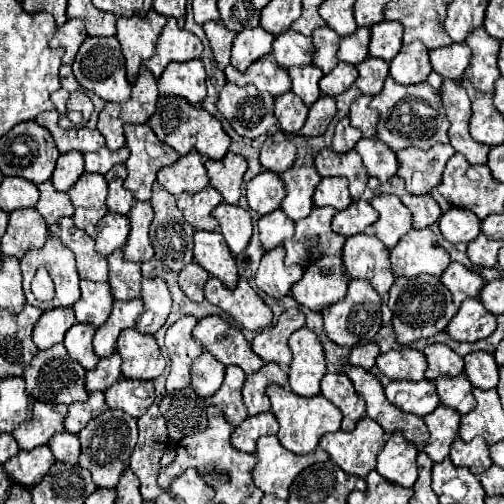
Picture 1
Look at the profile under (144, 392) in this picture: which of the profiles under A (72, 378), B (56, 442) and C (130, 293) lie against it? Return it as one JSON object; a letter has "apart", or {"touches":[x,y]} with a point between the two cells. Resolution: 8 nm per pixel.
{"A":"apart","B":"apart","C":"apart"}

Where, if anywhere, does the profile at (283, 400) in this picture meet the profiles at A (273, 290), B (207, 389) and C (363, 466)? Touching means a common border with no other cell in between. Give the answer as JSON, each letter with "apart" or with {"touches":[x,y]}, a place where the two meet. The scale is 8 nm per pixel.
{"A":"apart","B":"apart","C":{"touches":[327,433]}}

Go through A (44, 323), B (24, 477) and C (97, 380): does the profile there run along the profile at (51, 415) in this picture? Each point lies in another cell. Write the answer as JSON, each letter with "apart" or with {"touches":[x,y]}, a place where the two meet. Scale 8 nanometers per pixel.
{"A":"apart","B":{"touches":[33,448]},"C":"apart"}

